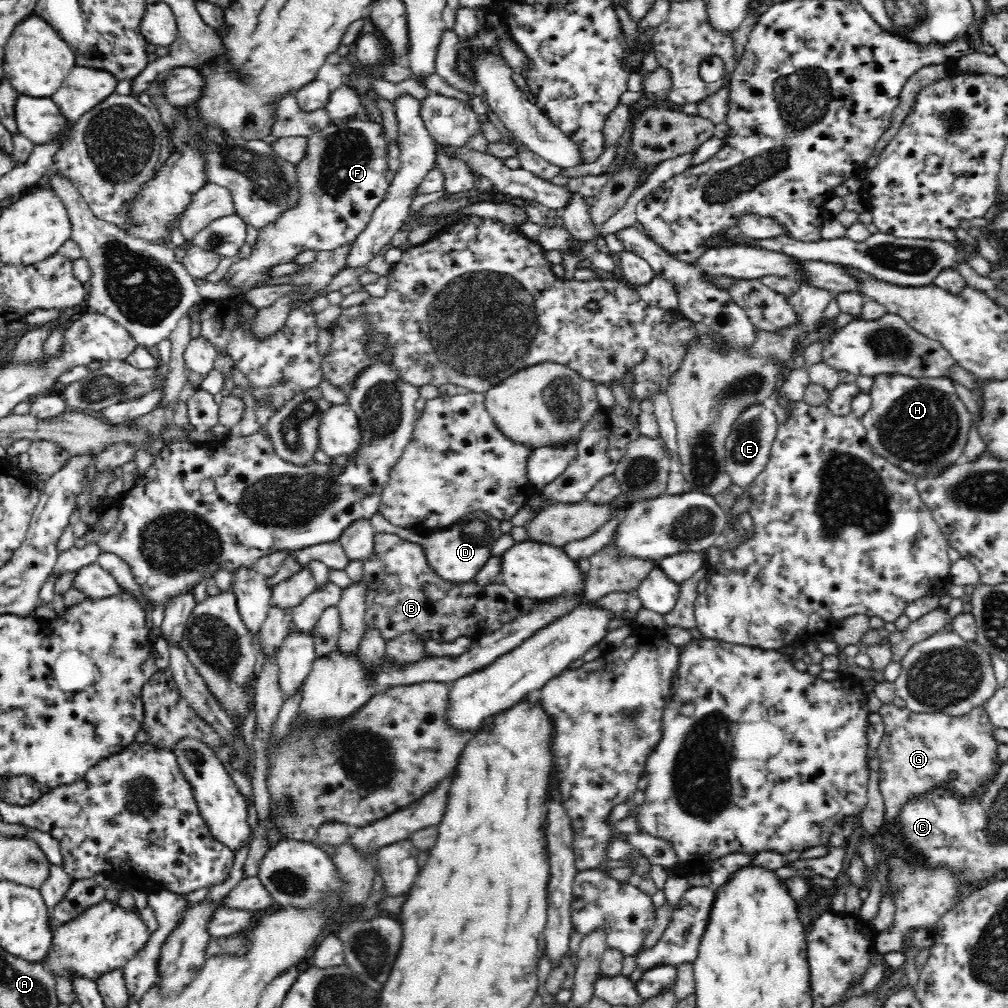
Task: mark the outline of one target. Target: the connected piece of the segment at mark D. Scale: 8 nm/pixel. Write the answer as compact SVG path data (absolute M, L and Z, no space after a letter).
M379 512L371 516L369 522L376 534L396 534L403 540L418 544L422 547L428 565L432 567L432 572L436 573L440 580L448 581L454 585L463 585L472 581L480 568L486 564L486 561L491 557L490 547L503 534L500 527L501 521L485 516L484 513L476 513L474 517L467 519L467 521L460 522L442 533L430 532L427 534L414 534L411 529L395 526L386 521Z

